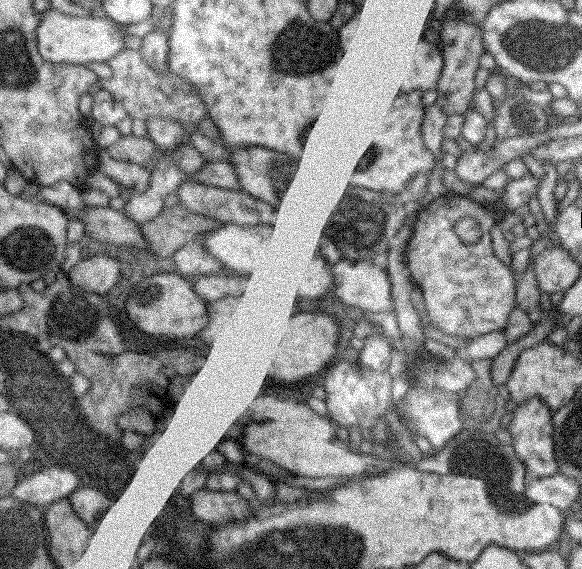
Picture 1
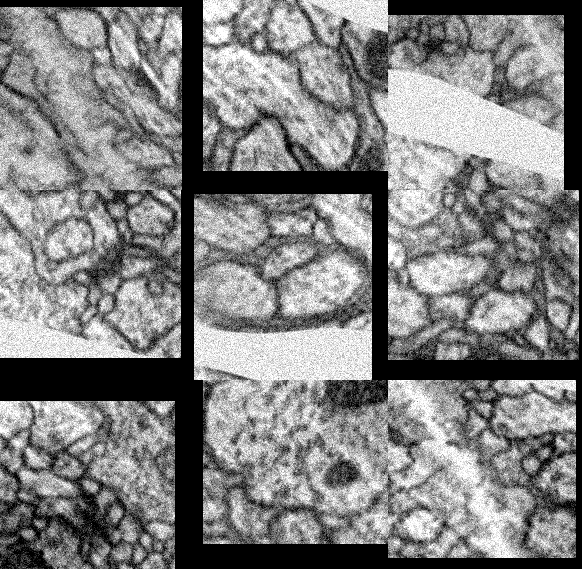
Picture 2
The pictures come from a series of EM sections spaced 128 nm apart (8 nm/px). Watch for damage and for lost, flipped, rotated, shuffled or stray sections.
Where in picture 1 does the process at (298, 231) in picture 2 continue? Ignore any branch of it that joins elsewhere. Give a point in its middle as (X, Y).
(364, 285)

